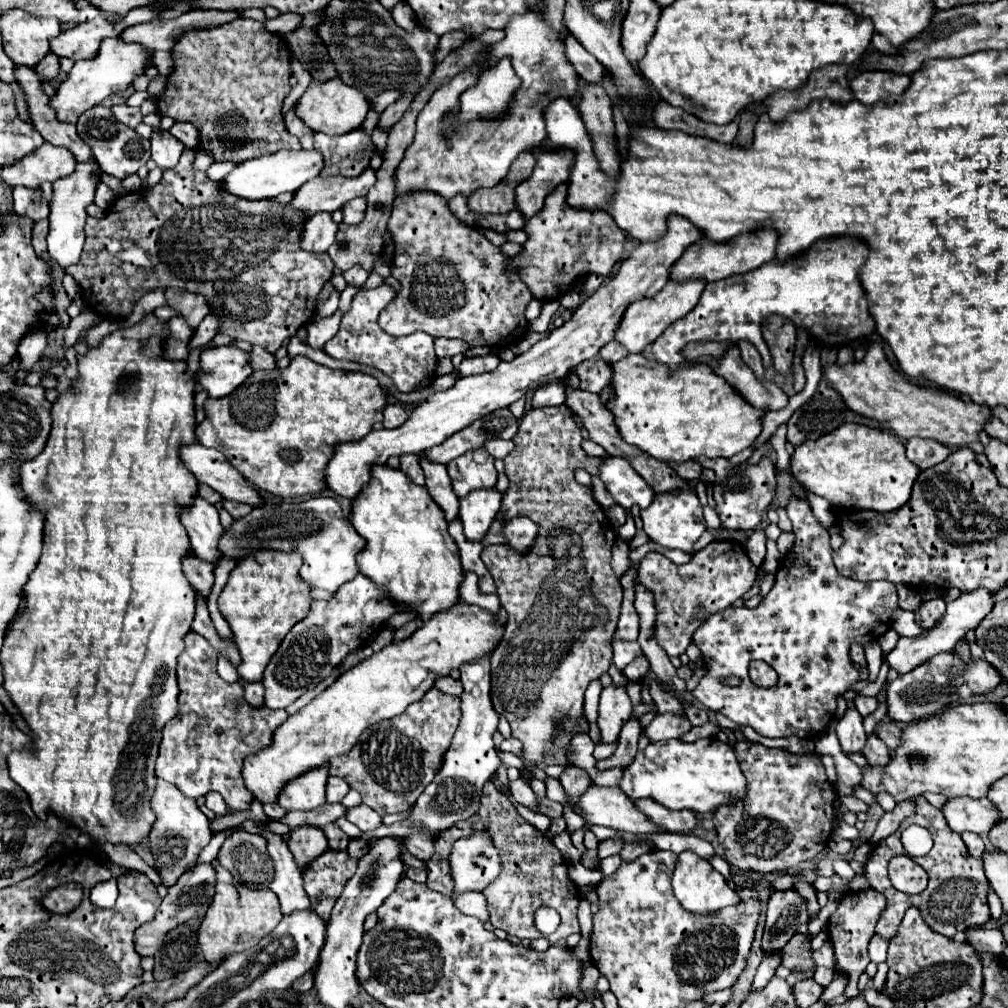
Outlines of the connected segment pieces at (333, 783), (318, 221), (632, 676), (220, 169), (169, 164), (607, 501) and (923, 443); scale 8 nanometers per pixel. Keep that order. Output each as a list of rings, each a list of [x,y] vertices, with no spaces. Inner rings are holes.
[[[337,776],[327,778],[327,802],[341,802],[347,794],[347,782]]]
[[[315,214],[315,218],[309,218],[305,222],[301,234],[301,248],[307,252],[323,254],[335,242],[335,232],[337,224],[331,220],[331,214]]]
[[[637,658],[637,660],[633,660],[631,664],[627,664],[625,666],[625,670],[623,670],[623,674],[627,676],[627,680],[631,680],[631,682],[639,682],[639,680],[643,680],[643,676],[649,672],[649,662],[645,660],[645,658]]]
[[[221,162],[221,164],[211,164],[209,170],[207,170],[207,176],[211,180],[223,180],[225,174],[229,174],[235,166],[227,166],[227,162]]]
[[[153,134],[151,136],[151,158],[161,170],[175,168],[181,154],[183,154],[183,142],[169,136],[169,134]]]
[[[592,477],[593,497],[596,499],[602,509],[609,508],[609,506],[615,504],[615,501],[605,488],[605,485],[599,477]]]
[[[913,436],[905,442],[905,450],[907,450],[909,462],[913,462],[919,470],[925,470],[925,468],[931,468],[943,462],[943,458],[947,458],[947,454],[951,454],[955,448],[939,446],[939,442],[931,442],[927,438]]]

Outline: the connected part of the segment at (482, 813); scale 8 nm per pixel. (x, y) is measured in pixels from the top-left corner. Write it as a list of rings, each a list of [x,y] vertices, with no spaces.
[[[485,784],[483,788],[483,798],[481,798],[481,808],[475,818],[469,818],[467,822],[457,822],[443,838],[435,838],[435,856],[427,862],[427,886],[431,890],[449,894],[451,892],[451,876],[449,876],[449,866],[447,858],[451,852],[451,846],[455,840],[461,836],[467,836],[473,830],[489,830],[491,836],[495,838],[495,844],[499,844],[501,858],[503,858],[503,870],[491,886],[483,892],[489,904],[489,914],[491,914],[491,924],[495,928],[505,930],[511,936],[517,936],[519,940],[535,940],[541,938],[543,934],[535,928],[533,914],[537,912],[539,906],[549,906],[555,908],[561,916],[559,928],[545,936],[551,944],[567,938],[569,934],[581,932],[579,920],[577,920],[577,904],[579,904],[579,890],[575,884],[571,884],[567,876],[567,862],[563,860],[561,852],[555,848],[551,840],[543,836],[533,824],[529,824],[509,802],[509,798],[493,784]]]

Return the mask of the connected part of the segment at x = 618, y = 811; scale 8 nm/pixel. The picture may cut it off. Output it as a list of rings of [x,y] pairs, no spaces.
[[[589,786],[575,802],[567,798],[567,804],[585,818],[587,824],[601,824],[615,830],[625,830],[633,834],[651,834],[661,832],[651,826],[651,822],[635,810],[633,802],[623,794],[621,788],[601,788]]]

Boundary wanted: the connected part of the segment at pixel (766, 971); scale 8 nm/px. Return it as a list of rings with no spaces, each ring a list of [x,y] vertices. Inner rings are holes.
[[[781,950],[775,952],[775,956],[767,956],[767,958],[763,958],[763,962],[761,962],[759,968],[757,968],[755,980],[753,980],[753,984],[751,984],[751,992],[759,992],[759,990],[763,990],[763,988],[769,984],[769,980],[773,978],[775,970],[779,968],[779,964],[781,964]]]

